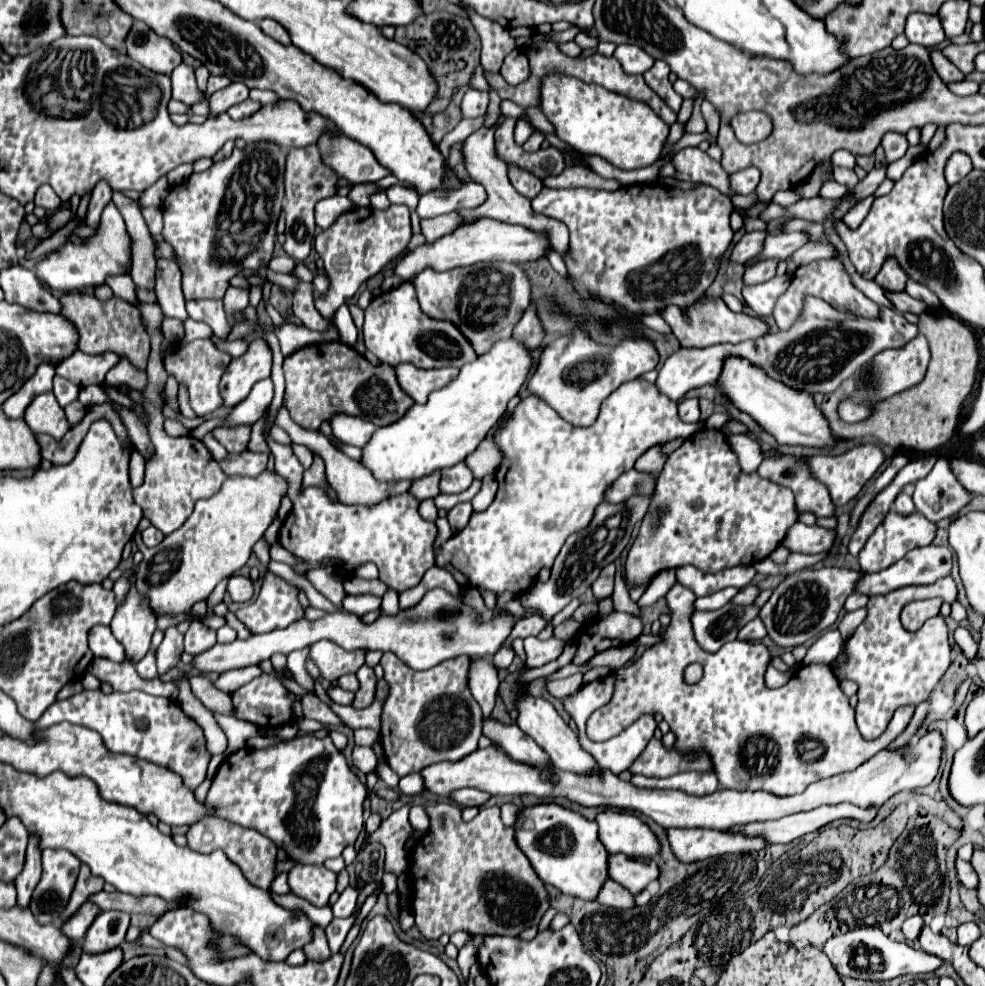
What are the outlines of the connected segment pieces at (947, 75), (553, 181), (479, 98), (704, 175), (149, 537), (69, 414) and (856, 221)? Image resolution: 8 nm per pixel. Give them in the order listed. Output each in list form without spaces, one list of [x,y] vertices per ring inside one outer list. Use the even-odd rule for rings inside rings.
[[[938,48],[930,50],[930,58],[932,58],[932,64],[934,64],[938,76],[940,76],[946,84],[948,84],[948,82],[960,82],[960,80],[964,80],[964,74],[962,74]]]
[[[576,166],[576,168],[566,168],[558,176],[548,176],[544,178],[544,186],[550,188],[572,188],[572,186],[588,186],[588,188],[604,188],[604,190],[618,190],[620,184],[616,180],[606,180],[594,174],[588,168]]]
[[[468,88],[462,98],[462,116],[464,118],[478,118],[488,108],[488,92],[480,92],[474,88]]]
[[[682,148],[674,156],[674,166],[678,170],[678,180],[688,182],[702,182],[708,186],[714,186],[722,194],[732,194],[728,186],[728,174],[722,170],[722,166],[712,160],[704,150],[700,148]]]
[[[148,526],[146,530],[142,530],[142,542],[146,546],[156,546],[156,544],[162,542],[162,538],[164,538],[164,534],[154,526]]]
[[[78,400],[74,401],[74,404],[69,404],[64,408],[66,417],[70,422],[71,427],[82,418],[82,414],[85,414],[87,408],[81,404]]]
[[[873,195],[868,196],[852,207],[848,214],[843,217],[845,224],[852,229],[856,229],[869,213],[874,199],[875,197]]]

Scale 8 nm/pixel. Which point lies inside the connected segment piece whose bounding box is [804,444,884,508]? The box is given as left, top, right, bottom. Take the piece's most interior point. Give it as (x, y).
(844, 476)

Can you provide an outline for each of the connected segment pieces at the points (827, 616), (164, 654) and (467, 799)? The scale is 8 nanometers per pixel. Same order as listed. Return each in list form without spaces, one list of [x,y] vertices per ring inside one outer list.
[[[808,568],[784,576],[770,600],[760,608],[760,618],[766,624],[768,636],[784,648],[794,648],[820,636],[836,622],[846,598],[854,592],[854,580],[858,580],[858,576],[860,572],[844,568]]]
[[[168,628],[164,632],[164,642],[156,650],[156,660],[158,660],[158,676],[164,676],[170,672],[174,666],[178,666],[180,656],[184,652],[182,646],[182,634],[176,628]]]
[[[462,788],[458,792],[454,792],[454,796],[450,796],[456,804],[462,804],[462,806],[476,806],[476,808],[486,808],[488,800],[490,800],[490,794],[488,792],[478,792],[478,790],[472,790],[472,788]]]

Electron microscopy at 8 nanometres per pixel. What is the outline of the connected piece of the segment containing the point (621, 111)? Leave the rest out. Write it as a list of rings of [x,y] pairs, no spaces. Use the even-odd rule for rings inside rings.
[[[548,74],[544,78],[542,112],[554,124],[560,140],[578,152],[598,154],[622,170],[644,168],[660,160],[670,134],[670,126],[650,106],[562,74]]]

